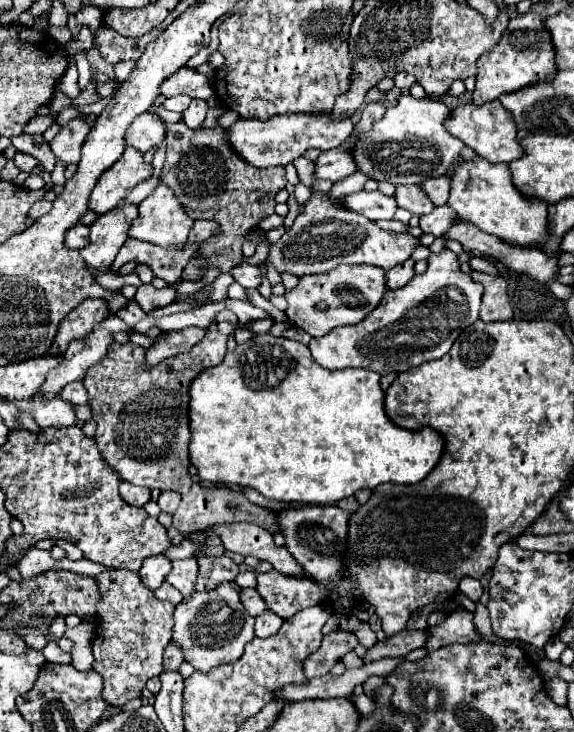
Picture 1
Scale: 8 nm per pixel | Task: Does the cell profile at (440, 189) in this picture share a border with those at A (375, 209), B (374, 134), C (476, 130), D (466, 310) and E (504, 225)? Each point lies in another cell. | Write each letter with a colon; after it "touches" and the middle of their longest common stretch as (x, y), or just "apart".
A: apart
B: touches (433, 177)
C: apart
D: apart
E: touches (449, 188)

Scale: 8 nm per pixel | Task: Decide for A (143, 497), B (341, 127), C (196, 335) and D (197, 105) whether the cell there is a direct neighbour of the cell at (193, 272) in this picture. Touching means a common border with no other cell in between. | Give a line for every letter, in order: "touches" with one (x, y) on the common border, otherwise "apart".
A: apart
B: touches (244, 159)
C: apart
D: touches (190, 127)

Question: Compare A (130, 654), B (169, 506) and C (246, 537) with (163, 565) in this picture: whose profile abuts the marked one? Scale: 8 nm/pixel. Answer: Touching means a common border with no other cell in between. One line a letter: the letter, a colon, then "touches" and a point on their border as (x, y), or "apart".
A: touches (143, 583)
B: apart
C: apart

